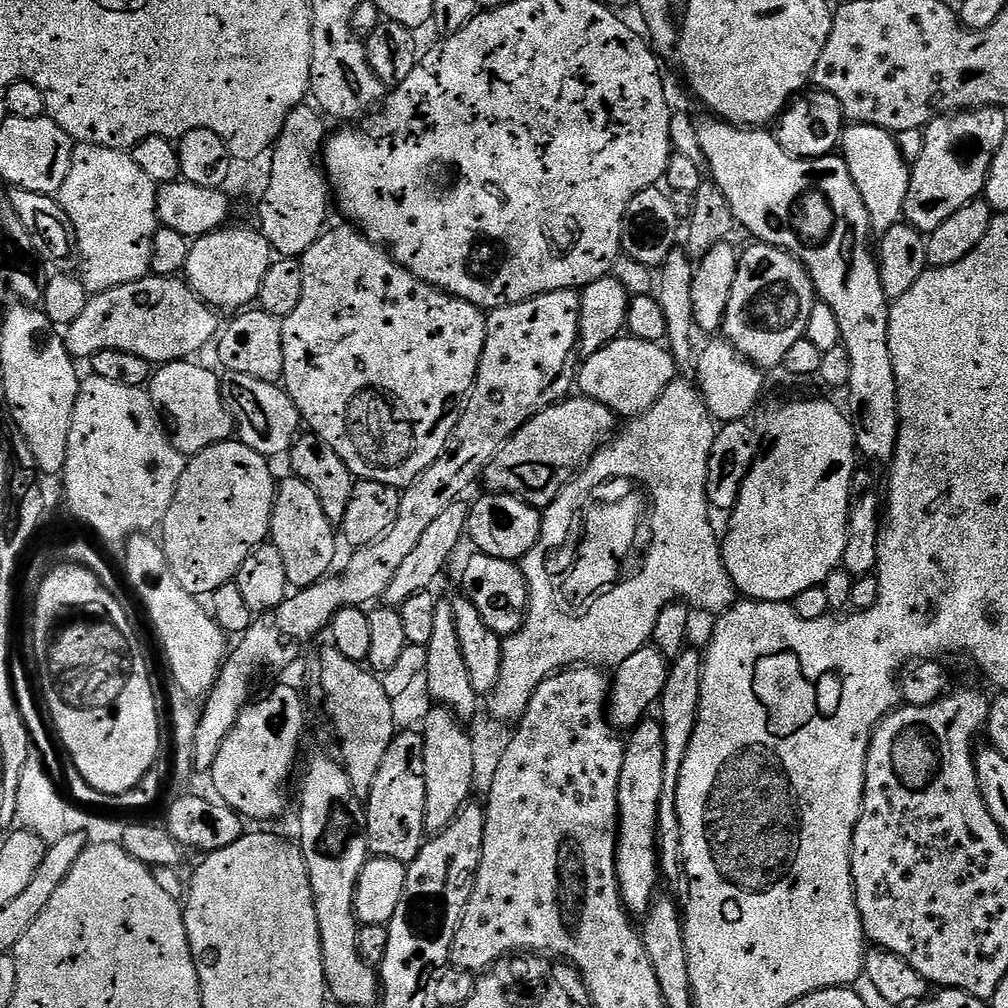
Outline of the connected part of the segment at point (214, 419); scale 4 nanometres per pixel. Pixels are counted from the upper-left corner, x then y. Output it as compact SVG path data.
M191 359L175 360L173 364L157 367L152 373L150 381L150 395L167 427L168 435L172 437L172 444L185 456L197 456L202 450L220 444L223 440L233 439L236 423L232 420L230 410L224 405L222 390L220 389L220 376L212 373L210 369L200 364L192 364Z

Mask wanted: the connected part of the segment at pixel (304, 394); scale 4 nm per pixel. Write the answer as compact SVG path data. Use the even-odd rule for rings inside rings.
M329 227L314 242L314 246L310 246L310 250L306 250L304 255L299 257L304 275L302 302L298 302L298 310L294 310L282 320L282 387L300 411L301 421L306 425L307 431L322 438L326 446L334 446L334 450L344 459L353 477L382 482L391 488L403 490L415 482L448 447L448 439L460 421L460 414L464 410L469 392L472 391L472 383L476 380L476 371L486 342L488 322L485 313L477 304L451 296L449 292L420 280L409 268L402 267L397 260L392 259L392 254L387 248L377 244L359 227L347 227Z

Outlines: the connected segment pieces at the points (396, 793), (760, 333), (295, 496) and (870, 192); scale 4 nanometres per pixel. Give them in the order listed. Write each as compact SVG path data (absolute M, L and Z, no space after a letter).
M397 731L386 750L386 758L378 772L378 778L372 783L372 789L366 794L368 814L368 850L373 857L394 858L406 866L415 860L416 855L426 843L426 742L423 731Z
M752 242L748 249L740 252L734 290L730 292L730 302L724 315L723 335L757 368L779 369L783 365L786 353L790 351L790 346L794 346L794 342L805 339L813 303L812 279L808 277L804 265L799 260L795 260L789 252L783 252L781 248Z
M281 479L276 489L276 505L272 511L270 543L278 546L282 562L286 566L286 578L293 589L309 588L325 579L336 560L338 532L328 519L318 494L305 480Z
M849 123L839 141L839 147L844 148L842 159L850 170L850 178L854 178L854 186L858 186L858 194L862 194L862 202L866 202L872 230L876 234L883 234L890 230L890 226L904 220L904 203L912 184L909 161L904 161L896 140L899 139L893 133L873 124Z

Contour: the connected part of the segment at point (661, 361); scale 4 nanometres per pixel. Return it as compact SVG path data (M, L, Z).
M631 334L621 335L611 340L604 348L599 348L595 354L587 357L578 368L578 388L581 388L587 399L606 406L620 418L635 418L643 412L649 412L658 402L658 398L677 379L678 367L676 360L663 343L654 340L640 340Z

